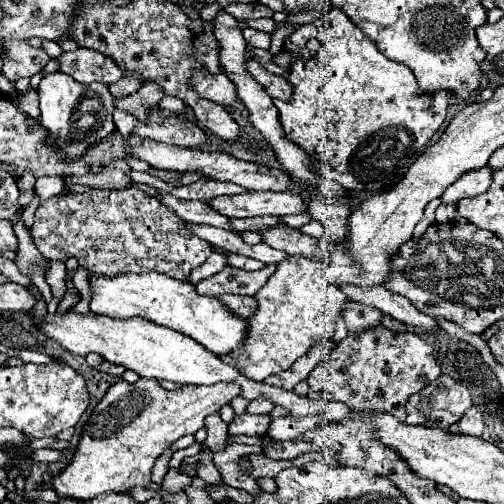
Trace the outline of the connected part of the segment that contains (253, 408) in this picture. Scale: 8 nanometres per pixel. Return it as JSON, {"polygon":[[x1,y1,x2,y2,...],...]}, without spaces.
{"polygon":[[257,398,257,402,251,402,247,406,247,414,269,414,273,410,271,402,265,402,265,398]]}

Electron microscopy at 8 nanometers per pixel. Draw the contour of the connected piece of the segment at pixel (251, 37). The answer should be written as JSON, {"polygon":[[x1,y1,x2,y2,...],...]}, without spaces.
{"polygon":[[245,28,245,30,243,30,243,36,245,36,245,40,247,40,251,46,265,48,265,50,269,50,269,46,271,46,271,34,267,34,267,32,259,32,259,30]]}

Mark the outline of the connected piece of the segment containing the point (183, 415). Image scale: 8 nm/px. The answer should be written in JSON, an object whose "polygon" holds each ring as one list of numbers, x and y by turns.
{"polygon":[[139,378,135,384,129,384,125,380,119,380,113,384,103,400,95,406,93,414,89,416,89,422,83,428,79,448,71,460,71,464,53,480,53,488,61,498,93,498,95,494,103,492,131,492,135,486,149,488,153,484,151,470,157,460,157,456,171,446,175,440,179,440,185,434,195,434,201,426,205,416,213,410,230,403,237,396,237,386,183,386,179,390,165,390,161,388,157,378]]}

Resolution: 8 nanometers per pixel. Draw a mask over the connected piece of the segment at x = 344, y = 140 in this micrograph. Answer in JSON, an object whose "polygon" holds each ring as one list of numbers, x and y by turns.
{"polygon":[[335,6,315,22,295,28,295,32,285,38,283,50,293,50,297,58,287,76,293,86,291,98,273,100,279,110,281,126,291,142,315,158,319,168,317,172,339,182,345,190,381,192,393,186,415,158,415,152,421,152,445,120,447,106,453,96,451,90,419,90,413,72,405,64,385,58,377,50,375,42,365,38,347,14]]}

